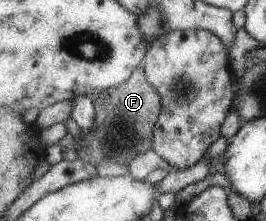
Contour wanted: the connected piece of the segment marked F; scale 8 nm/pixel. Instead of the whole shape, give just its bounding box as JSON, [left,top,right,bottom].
[66,65,162,167]

